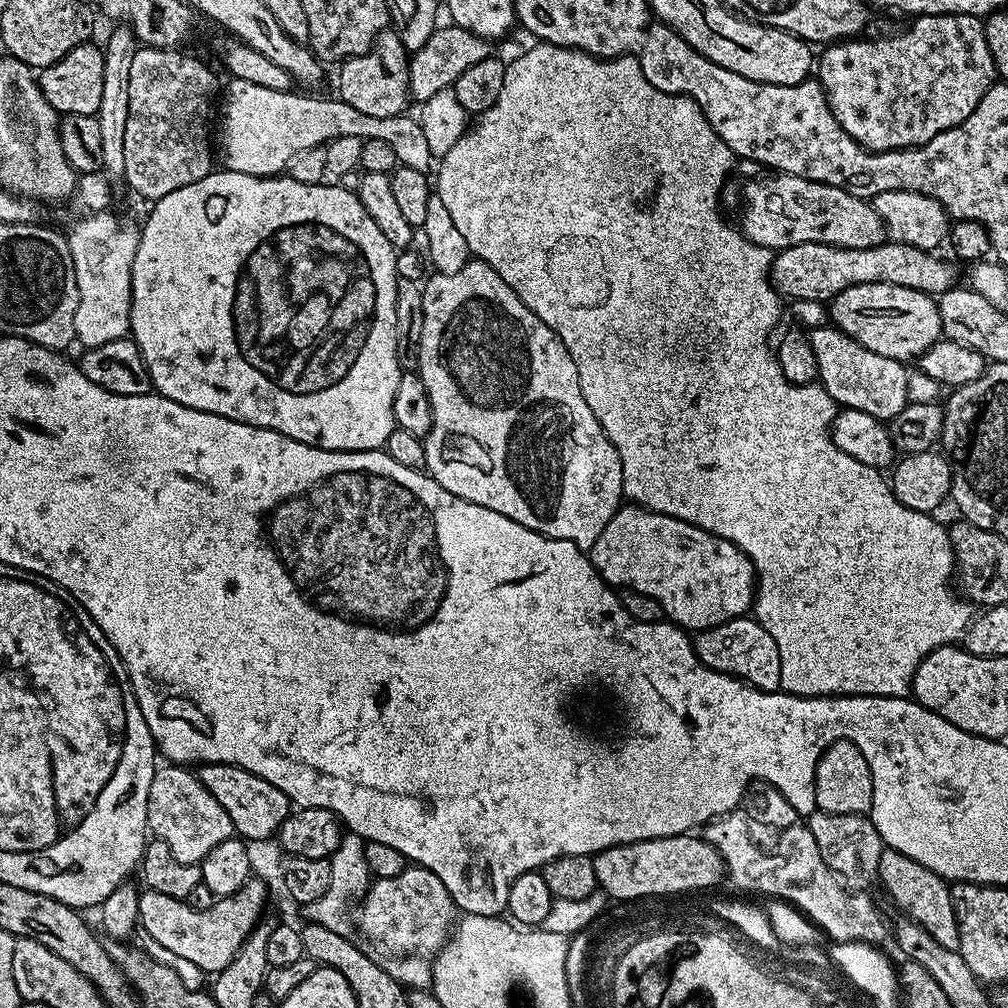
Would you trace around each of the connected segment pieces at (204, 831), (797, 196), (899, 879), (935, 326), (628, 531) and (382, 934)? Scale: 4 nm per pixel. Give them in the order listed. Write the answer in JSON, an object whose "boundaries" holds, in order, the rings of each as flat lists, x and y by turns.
{"boundaries":[[[184,766,157,767,148,795,148,832,155,839,166,842,170,854,174,854,178,862,187,864,199,864,218,842,226,842,234,836,230,814,226,814,214,794,202,786,195,771]],[[785,172,764,175,768,176,760,176,757,180,750,181,740,192,738,227,750,242,773,250,798,246,806,242,818,242,839,248,873,248,885,243,886,229,882,218,878,218,878,214,865,197,850,194,846,188,798,178]],[[885,848,882,858,878,858,876,880,884,887,885,894,904,911,901,913,922,926,922,930,926,930,926,934,930,934,930,938,934,938,938,946,946,946,946,950,959,949,958,922,954,914,949,881,934,874,934,870,926,870,926,866,914,862,914,858,906,858,906,854,893,848]],[[866,282,862,286,850,286,831,300,830,308,831,323,850,338,854,338,854,342,862,342,862,346,866,346,866,350,874,350,874,354,883,354,886,358,905,362,915,361,926,349,934,346,934,342,941,339,944,330,939,303,929,293,897,284]],[[631,502,621,506,614,518,610,518,606,530,598,534,590,555,592,564,609,586,617,590,641,592,654,598,671,623,693,633,703,628,713,628,727,620,737,620,753,607,756,599,756,568,742,549,690,522,651,512,649,508]],[[408,866,394,878,373,879,363,900,359,901,354,924,368,940,400,952,401,957,431,957,440,951,453,933,458,909,453,904,442,878,419,866]]]}

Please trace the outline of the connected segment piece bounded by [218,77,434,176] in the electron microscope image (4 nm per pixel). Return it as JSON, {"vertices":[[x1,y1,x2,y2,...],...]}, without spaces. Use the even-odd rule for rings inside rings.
{"vertices":[[236,77,228,83,226,94,222,96,222,120,218,122,218,154,219,157,221,154,223,167,227,171,251,176,281,175,295,156,338,137,356,137,363,141,381,139,393,147,396,161,401,167,423,173,429,171,431,164,433,167,432,151,427,145,419,119,413,115,375,118,360,113,354,106,334,96,316,98,314,94,298,94,296,90,269,90]]}

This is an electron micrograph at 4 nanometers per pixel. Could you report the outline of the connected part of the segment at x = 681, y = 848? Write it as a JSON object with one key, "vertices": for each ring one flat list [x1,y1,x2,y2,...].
{"vertices":[[696,834,619,844,597,852,592,857,592,865,599,891,613,896,616,902,644,897,676,898,684,894,680,892,696,894,699,888,712,888,726,876,723,859,715,846]]}

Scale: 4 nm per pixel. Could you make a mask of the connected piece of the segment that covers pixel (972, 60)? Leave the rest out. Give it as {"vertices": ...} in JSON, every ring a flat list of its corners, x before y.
{"vertices":[[951,12,941,16,916,16,913,21,913,24,905,32,900,32,897,36,880,36,877,40,864,40,865,38,841,40,827,45,821,56,819,53,818,79,824,88,834,118,838,118,838,126,842,126,842,130,846,130,846,134,850,134,850,138,854,138,861,148,866,148,869,152,893,152,899,148,918,148,921,144,930,142,930,138,942,134,947,128,958,126,966,118,970,118,970,114,974,114,978,102,982,102,986,90,990,90,992,85,997,83,994,58,990,54,990,46,986,46,984,20,981,17]]}

